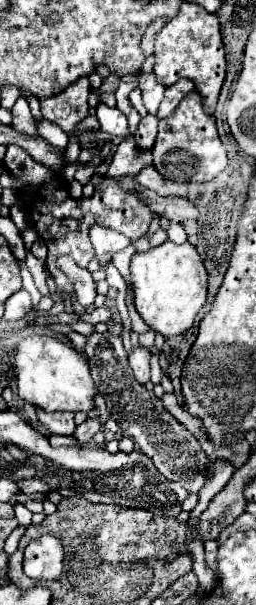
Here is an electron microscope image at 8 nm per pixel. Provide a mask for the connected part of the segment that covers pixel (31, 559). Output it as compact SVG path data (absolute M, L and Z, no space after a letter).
M41 535L25 547L23 567L31 579L37 581L57 581L63 575L63 539L61 535Z

